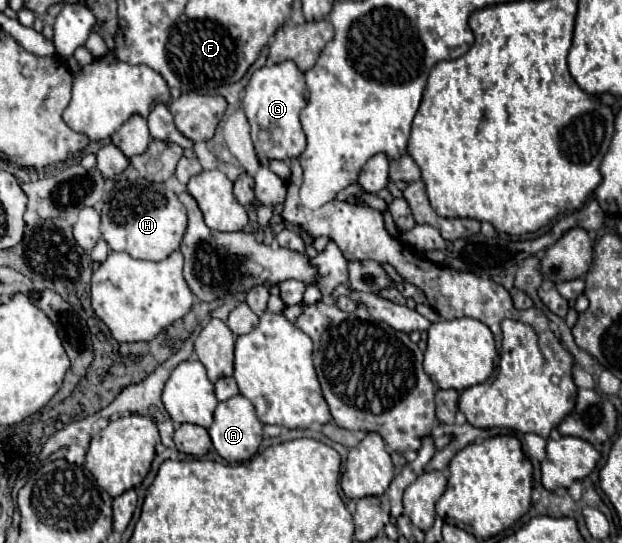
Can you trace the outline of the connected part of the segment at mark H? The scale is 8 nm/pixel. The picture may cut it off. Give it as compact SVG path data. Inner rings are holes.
M145 179L117 181L107 195L101 211L101 233L113 251L125 251L135 259L163 261L179 243L187 229L187 211L173 191L163 183L149 183Z

